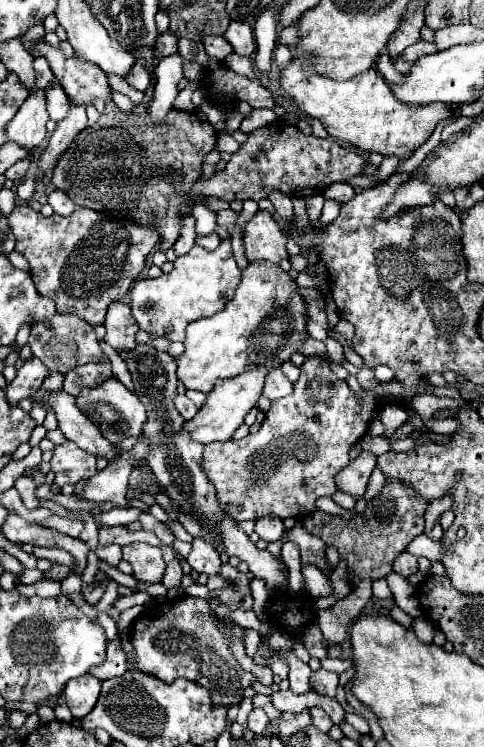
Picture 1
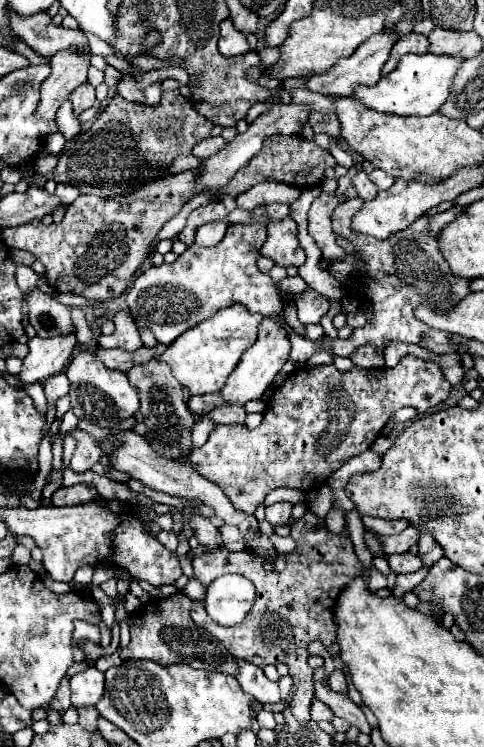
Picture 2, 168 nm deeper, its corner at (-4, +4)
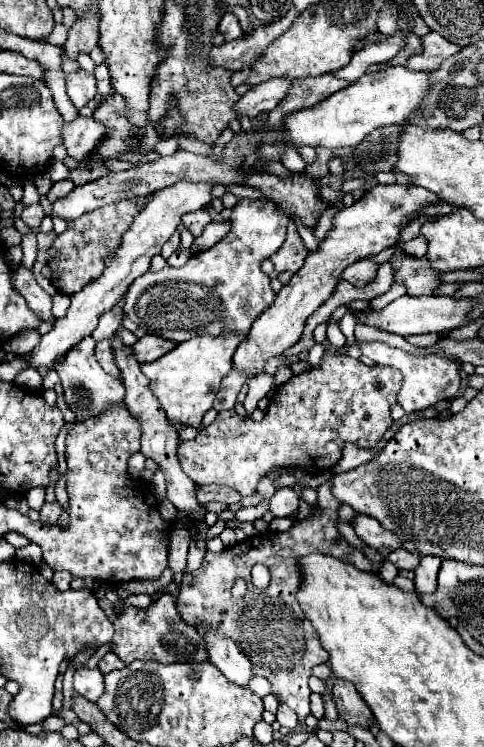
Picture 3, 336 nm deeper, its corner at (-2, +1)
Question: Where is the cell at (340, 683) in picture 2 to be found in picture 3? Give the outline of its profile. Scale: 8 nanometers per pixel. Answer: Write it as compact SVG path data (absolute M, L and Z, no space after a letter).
M334 680L334 688L332 688L332 698L336 702L338 714L340 718L344 718L348 724L360 724L364 728L368 728L372 724L372 712L366 706L366 702L362 700L362 696L356 692L354 684L348 680Z

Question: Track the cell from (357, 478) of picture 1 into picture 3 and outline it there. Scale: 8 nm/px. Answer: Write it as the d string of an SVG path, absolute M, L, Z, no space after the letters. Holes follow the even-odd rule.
M330 480L318 486L318 508L306 520L296 520L288 532L264 532L266 536L256 534L254 538L246 538L240 546L230 546L218 554L206 552L204 562L198 570L186 572L180 584L178 594L178 612L182 620L194 628L206 626L210 632L220 632L222 636L234 640L242 652L252 662L252 672L258 676L266 676L272 684L274 696L286 702L296 714L298 722L304 724L310 714L310 694L308 678L312 674L312 666L328 660L328 652L322 648L318 640L318 632L304 616L296 594L302 586L302 570L298 560L312 552L324 552L342 562L360 566L368 572L374 572L370 560L352 548L342 534L338 532L338 508L340 502L330 492ZM254 564L264 564L270 570L270 584L264 590L258 590L250 582L250 570ZM242 578L248 586L242 598L232 596L234 582Z

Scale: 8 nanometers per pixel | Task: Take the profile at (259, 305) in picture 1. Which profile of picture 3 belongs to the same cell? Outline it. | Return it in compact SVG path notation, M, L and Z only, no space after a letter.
M222 332L222 336L196 336L174 346L166 356L142 364L142 372L150 380L150 390L160 400L170 420L178 420L188 426L200 426L206 410L212 408L218 384L232 370L232 356L238 344L246 336L236 336L238 332Z

